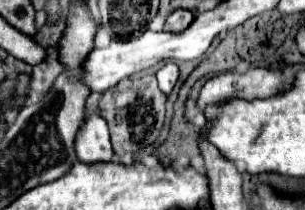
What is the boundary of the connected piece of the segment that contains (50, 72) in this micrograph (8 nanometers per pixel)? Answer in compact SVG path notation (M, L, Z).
M51 47L49 49L49 57L47 61L43 61L41 65L35 65L33 67L33 79L31 79L31 89L37 89L37 91L49 91L49 87L53 85L57 73L61 73L61 63L57 61L57 49Z

